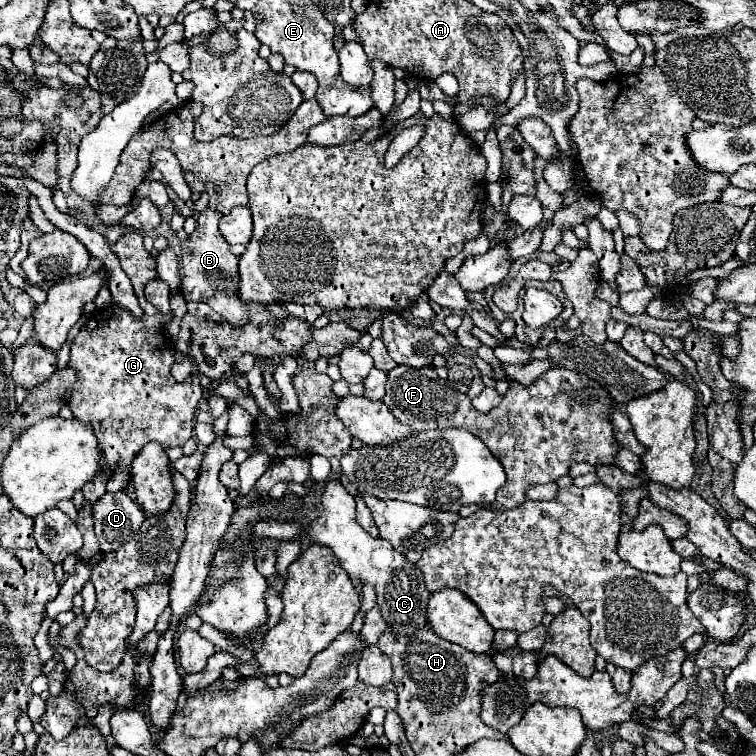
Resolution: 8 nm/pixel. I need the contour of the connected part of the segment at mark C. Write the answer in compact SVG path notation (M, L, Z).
M330 480L326 484L322 494L322 508L322 516L304 530L304 536L310 542L330 546L352 580L374 586L376 606L382 608L382 618L392 632L410 636L410 632L430 628L430 622L426 620L426 604L430 592L426 584L422 584L422 572L418 572L418 566L410 562L404 552L394 550L390 542L372 538L366 530L362 530L362 526L356 522L354 496L350 496L338 480Z

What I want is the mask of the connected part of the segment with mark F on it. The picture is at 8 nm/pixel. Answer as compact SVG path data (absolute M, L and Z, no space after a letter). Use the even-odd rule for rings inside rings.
M402 364L392 368L382 400L414 432L458 428L478 436L502 462L508 478L494 506L490 506L494 512L518 508L526 500L530 486L558 480L568 474L572 462L612 464L620 452L620 444L614 440L614 428L610 428L610 408L616 404L610 392L594 384L588 376L563 367L544 372L530 386L512 380L502 402L488 414L476 410L470 398L434 374L432 366L416 370Z

